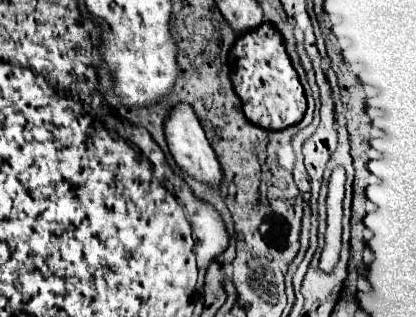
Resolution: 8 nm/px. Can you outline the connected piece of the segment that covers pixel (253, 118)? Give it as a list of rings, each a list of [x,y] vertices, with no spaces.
[[[263,23],[255,31],[237,37],[231,49],[231,59],[237,69],[235,73],[231,73],[231,83],[243,103],[243,115],[249,123],[261,129],[281,131],[303,119],[307,109],[305,93],[299,83],[297,71],[293,69],[291,59],[285,51],[283,39],[281,35],[277,35],[277,31],[273,31],[273,27]]]

